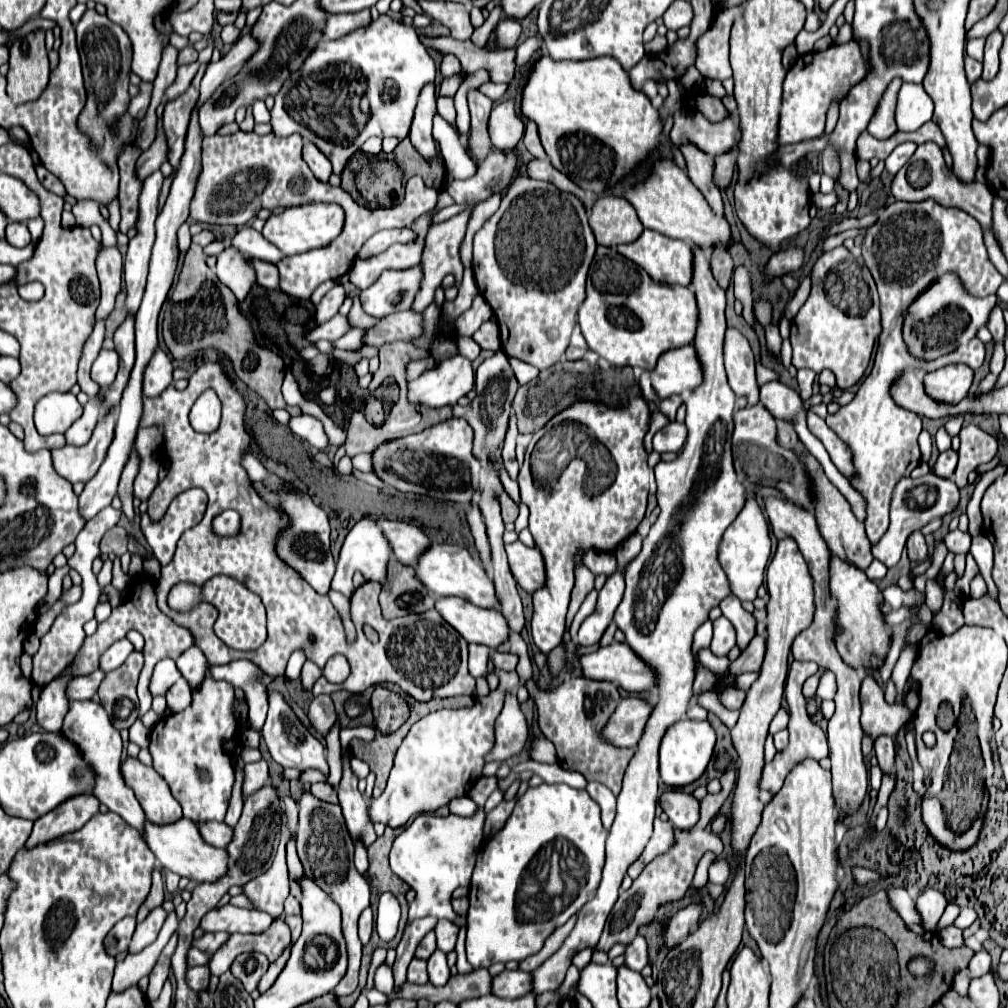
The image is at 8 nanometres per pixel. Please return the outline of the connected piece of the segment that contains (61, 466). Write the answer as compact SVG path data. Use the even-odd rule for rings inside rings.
M115 411L107 413L105 419L101 419L97 423L89 443L85 443L81 447L65 445L65 447L53 449L51 459L53 459L55 471L71 483L79 483L79 481L87 483L97 473L97 469L101 467L101 463L107 455L107 449L113 441L115 419L117 419Z

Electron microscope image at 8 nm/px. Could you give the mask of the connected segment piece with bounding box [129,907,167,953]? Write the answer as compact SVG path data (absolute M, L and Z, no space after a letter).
M163 907L153 909L153 911L149 913L149 917L147 917L143 923L137 925L135 935L133 935L133 939L131 939L131 945L129 945L129 953L139 953L139 951L143 951L147 945L151 945L151 943L157 939L159 929L161 929L165 917L167 917L167 913L163 911Z

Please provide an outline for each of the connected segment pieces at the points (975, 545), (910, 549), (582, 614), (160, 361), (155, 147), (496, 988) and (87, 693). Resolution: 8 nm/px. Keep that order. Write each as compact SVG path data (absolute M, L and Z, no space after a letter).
M979 533L977 537L973 537L969 553L973 555L973 559L977 561L977 565L981 569L981 575L983 575L983 579L987 583L991 599L997 599L997 587L995 587L995 583L991 579L991 569L993 569L993 547L991 547L991 541L983 533Z
M909 537L909 539L907 539L907 553L909 553L909 559L911 559L913 563L929 559L927 545L925 545L925 539L923 539L923 537Z
M593 589L593 591L591 591L587 597L585 597L585 601L581 603L581 607L579 607L579 611L577 611L575 619L573 619L569 631L571 640L576 637L579 630L579 625L583 623L583 619L585 619L587 615L591 615L591 613L593 613L593 609L595 609L595 601L597 601L597 591Z
M157 349L153 353L153 359L149 359L149 363L145 367L143 395L145 397L157 397L173 381L171 373L173 373L171 359L161 349Z
M159 131L153 145L141 153L141 159L137 159L137 175L145 179L153 171L157 171L163 161L167 161L167 143L165 143L165 135Z
M501 971L493 977L493 995L503 999L517 999L531 991L531 975L523 971Z
M95 671L91 675L85 677L73 677L69 681L69 691L65 691L69 695L71 701L83 701L83 699L93 699L93 695L97 693L99 683L103 681L103 671Z

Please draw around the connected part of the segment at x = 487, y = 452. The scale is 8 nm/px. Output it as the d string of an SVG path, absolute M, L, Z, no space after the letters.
M497 351L493 357L485 359L475 371L475 397L471 399L471 413L467 417L467 423L473 427L473 455L477 455L481 463L493 463L495 467L499 467L499 479L505 493L519 505L519 487L507 475L507 469L503 467L503 459L501 459L501 447L511 417L511 401L517 393L517 387L519 383L503 351Z

